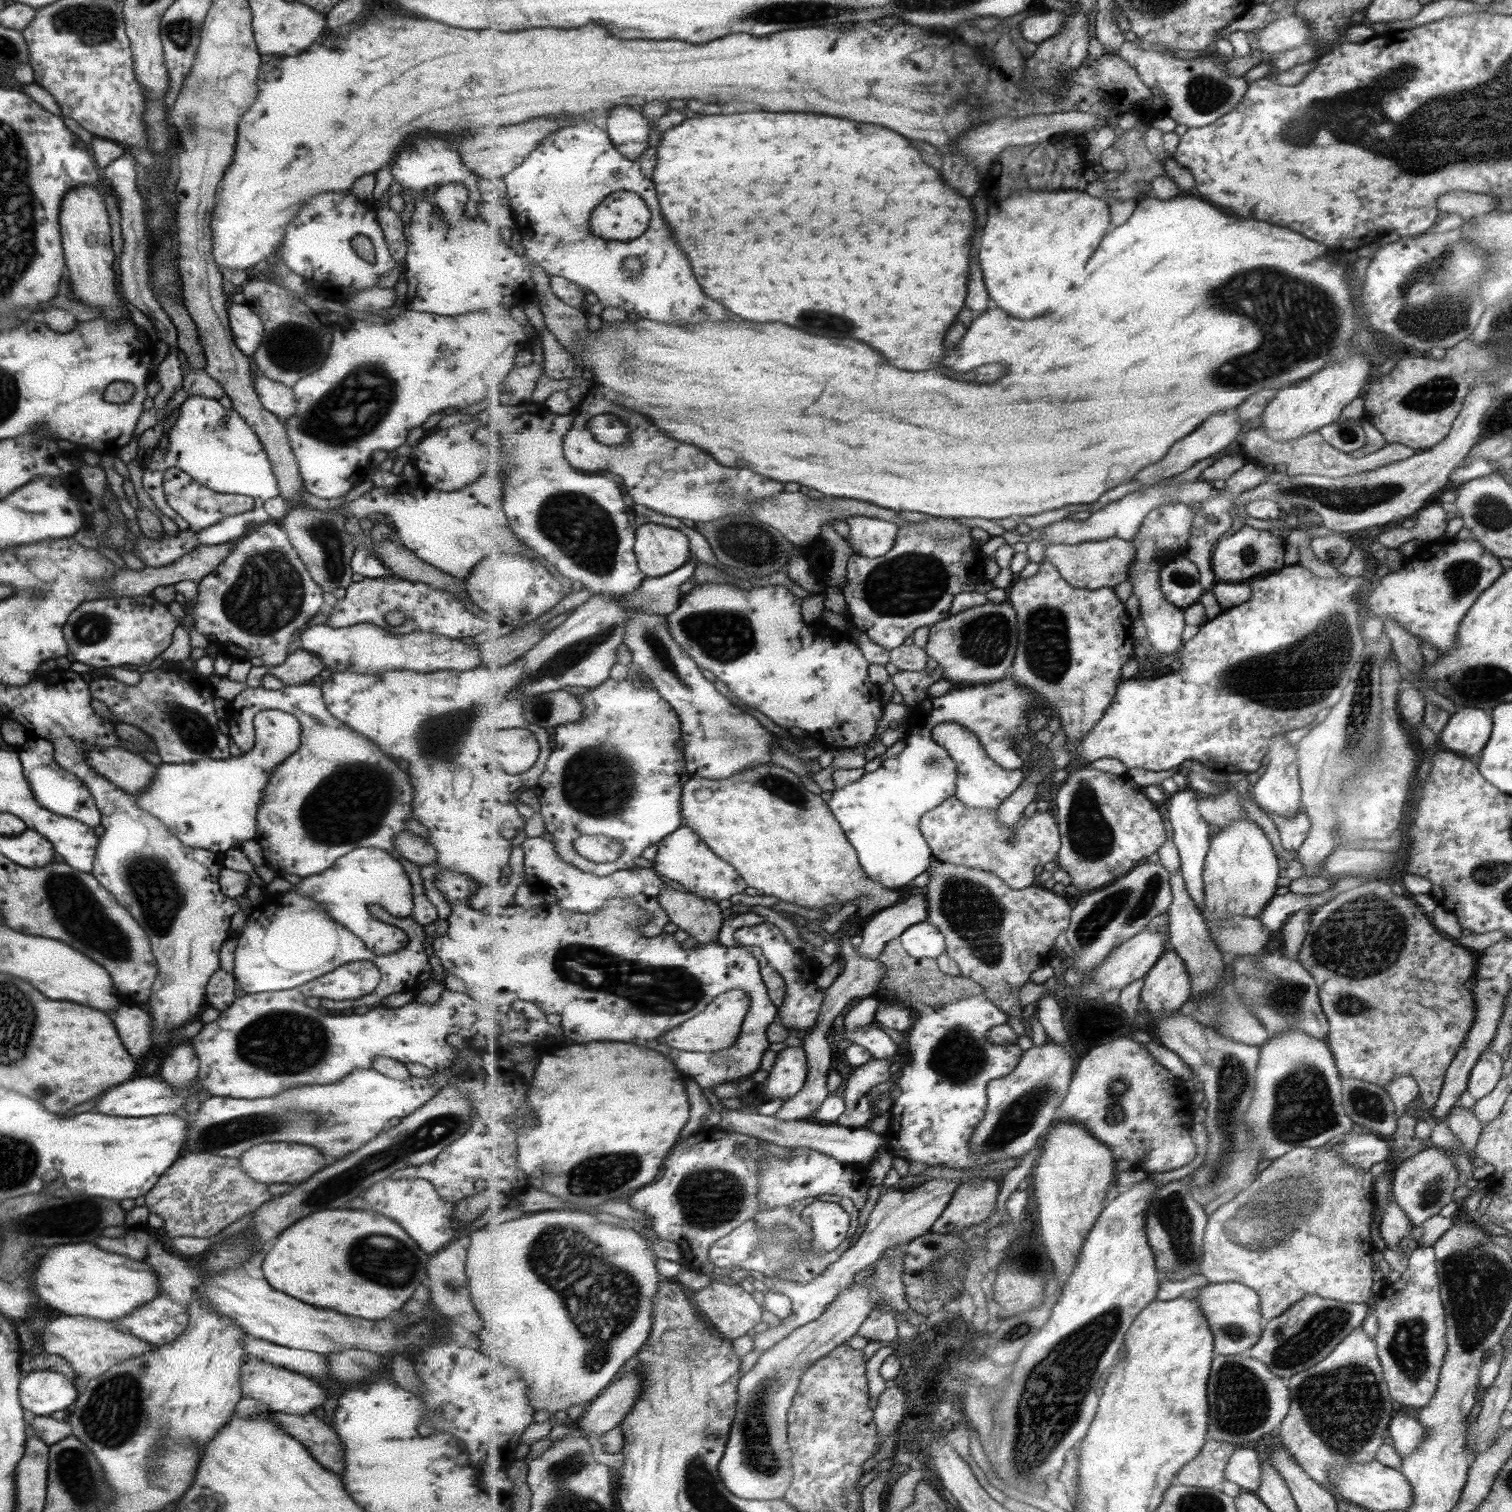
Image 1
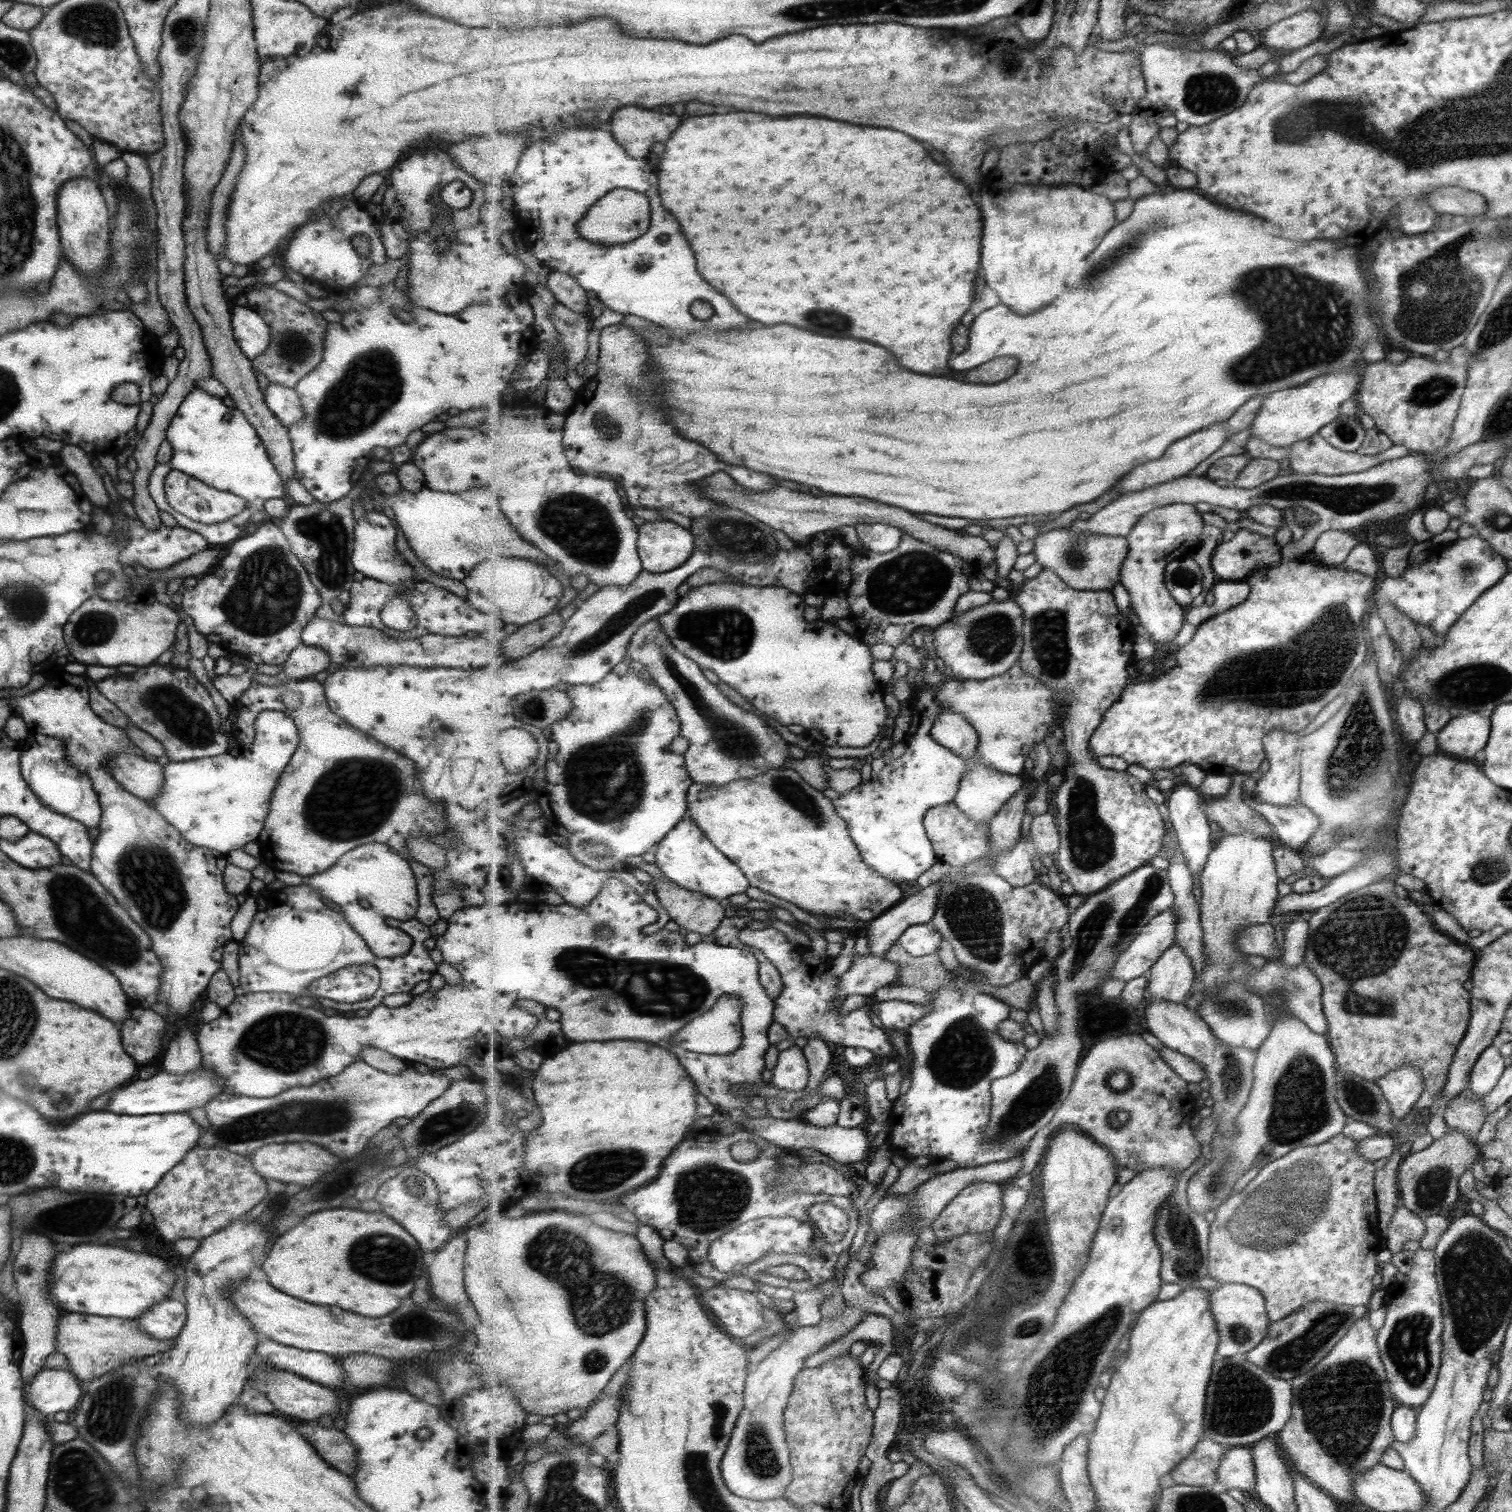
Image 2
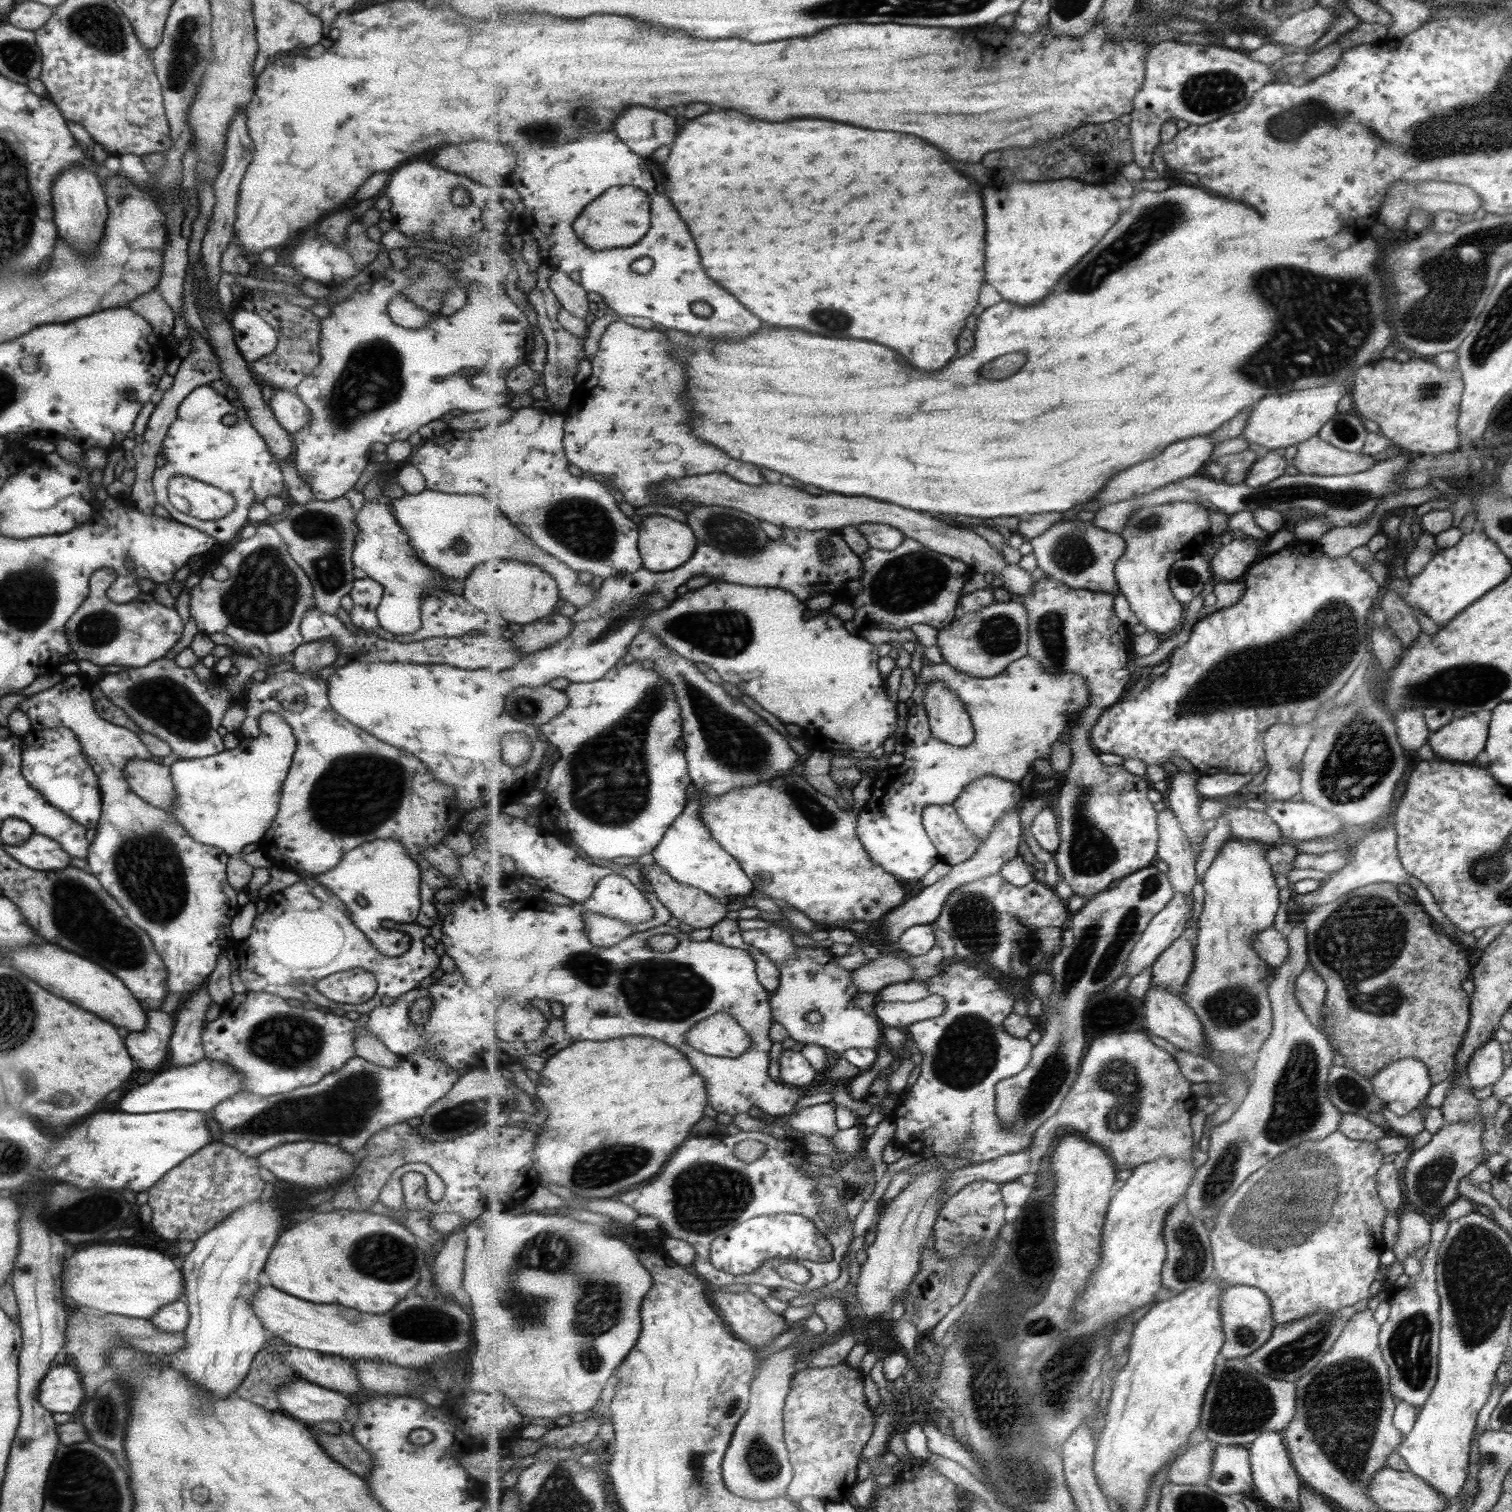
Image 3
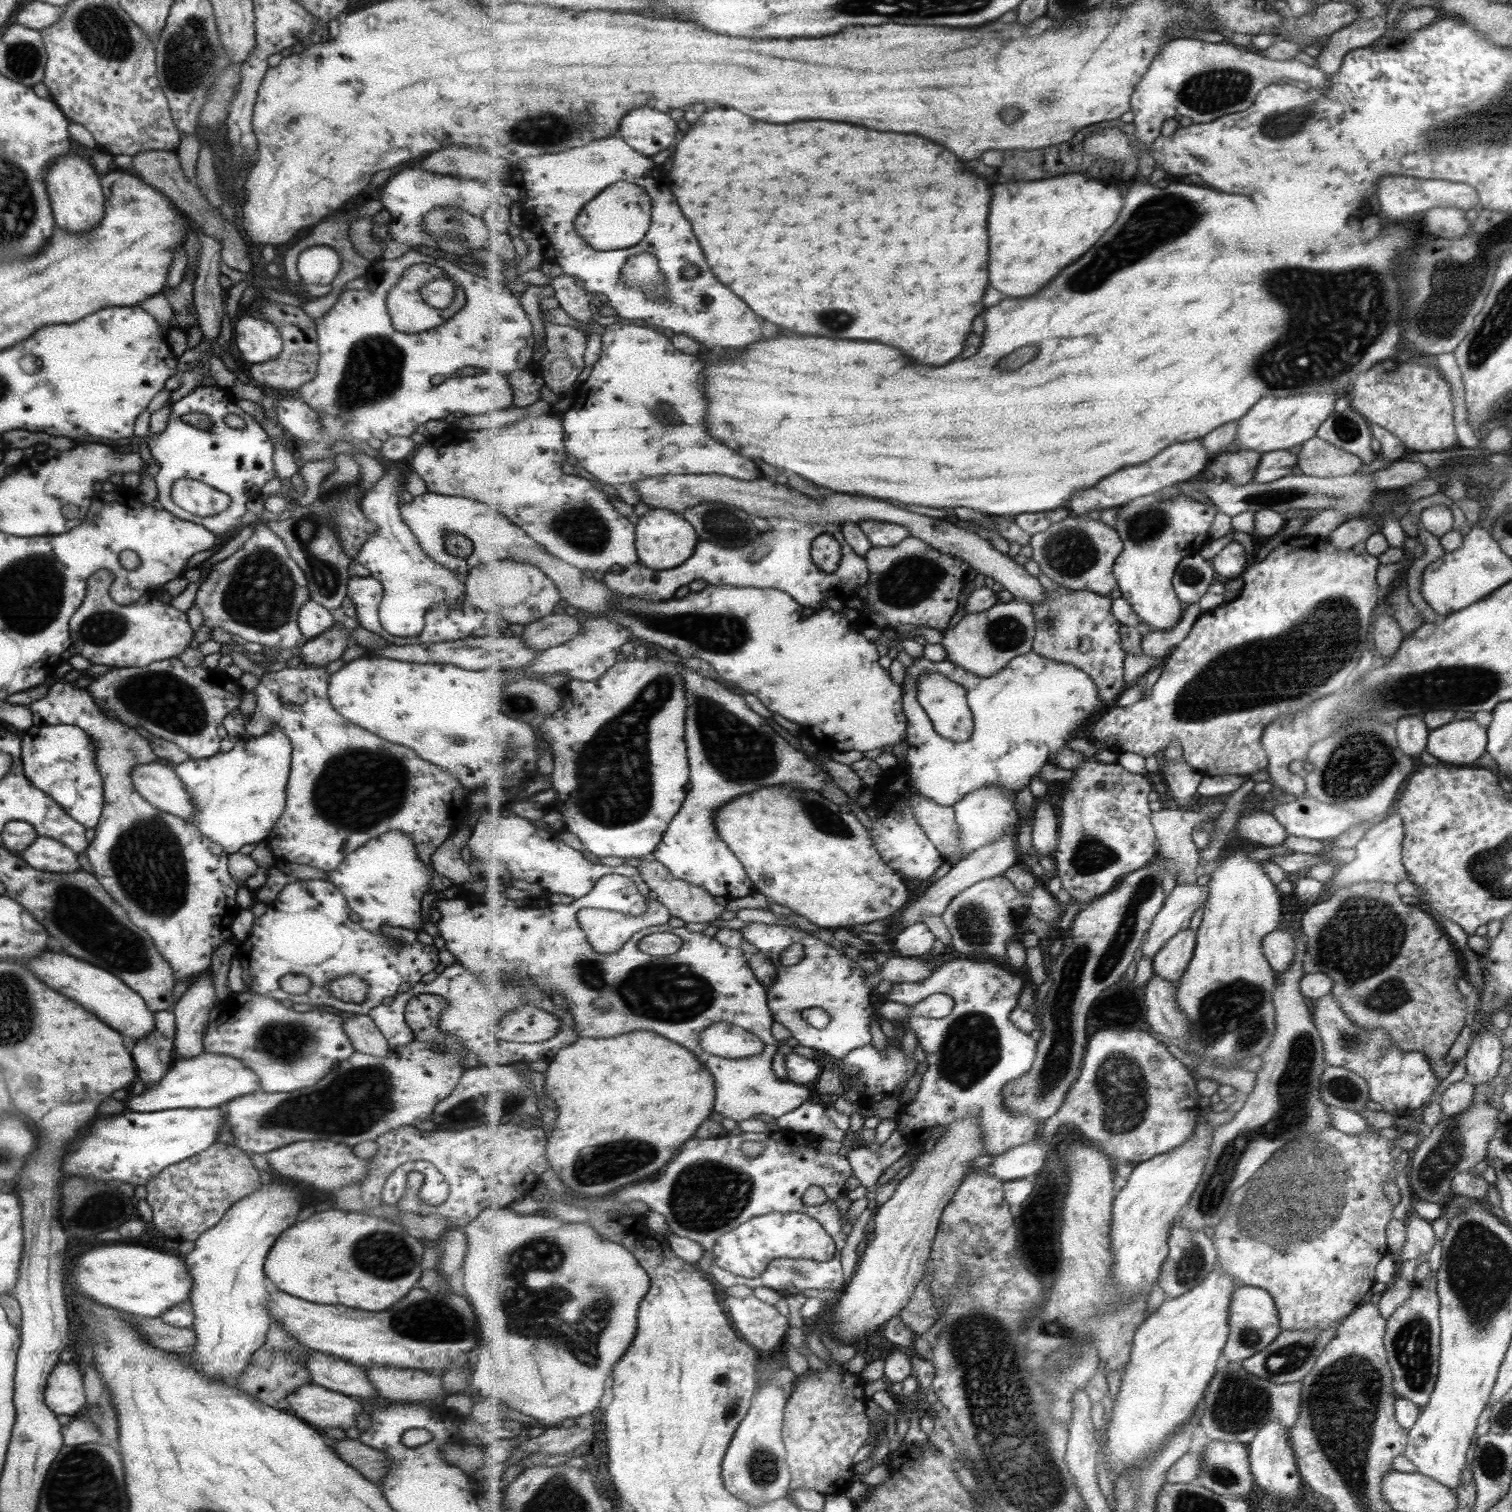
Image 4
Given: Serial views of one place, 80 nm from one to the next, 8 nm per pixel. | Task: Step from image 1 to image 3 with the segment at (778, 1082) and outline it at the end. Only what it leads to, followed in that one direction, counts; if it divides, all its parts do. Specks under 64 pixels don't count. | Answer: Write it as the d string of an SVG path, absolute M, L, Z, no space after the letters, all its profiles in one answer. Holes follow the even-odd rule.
M784 1049L779 1058L781 1083L792 1086L808 1088L817 1078L818 1070L801 1054L801 1051Z

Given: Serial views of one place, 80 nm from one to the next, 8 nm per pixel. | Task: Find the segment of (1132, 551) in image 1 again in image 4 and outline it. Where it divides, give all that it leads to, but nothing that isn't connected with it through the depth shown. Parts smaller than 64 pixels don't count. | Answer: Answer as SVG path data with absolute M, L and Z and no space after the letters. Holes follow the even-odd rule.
M1087 515L1073 516L1060 522L1054 522L1049 530L1031 536L1030 546L1032 556L1041 572L1059 585L1071 590L1090 590L1109 598L1121 598L1122 590L1119 588L1118 578L1114 573L1114 564L1123 552L1124 542L1115 527L1109 526L1102 520L1092 520Z

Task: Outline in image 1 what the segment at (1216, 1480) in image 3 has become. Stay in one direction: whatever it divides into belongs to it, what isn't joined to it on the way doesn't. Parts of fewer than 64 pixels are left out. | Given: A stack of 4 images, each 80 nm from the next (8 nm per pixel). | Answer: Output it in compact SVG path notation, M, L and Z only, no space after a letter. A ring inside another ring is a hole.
M1239 1447L1229 1459L1226 1480L1237 1484L1241 1490L1253 1491L1262 1485L1262 1462L1260 1453Z

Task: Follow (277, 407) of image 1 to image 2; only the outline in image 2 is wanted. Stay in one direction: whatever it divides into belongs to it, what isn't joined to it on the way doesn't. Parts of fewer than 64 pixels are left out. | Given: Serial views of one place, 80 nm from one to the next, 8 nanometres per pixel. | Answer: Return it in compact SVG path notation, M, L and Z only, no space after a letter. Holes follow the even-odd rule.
M270 382L262 395L268 409L285 428L303 419L304 412L294 389Z

